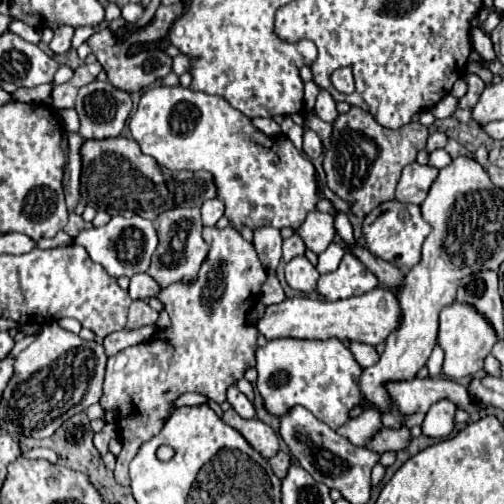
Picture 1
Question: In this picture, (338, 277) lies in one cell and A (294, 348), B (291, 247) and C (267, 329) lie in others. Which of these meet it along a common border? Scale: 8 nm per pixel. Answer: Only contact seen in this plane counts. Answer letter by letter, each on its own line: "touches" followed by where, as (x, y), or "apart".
A: apart
B: apart
C: touches (350, 296)

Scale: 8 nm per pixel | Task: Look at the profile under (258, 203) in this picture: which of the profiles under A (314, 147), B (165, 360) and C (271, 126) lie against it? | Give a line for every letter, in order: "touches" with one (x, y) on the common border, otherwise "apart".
A: touches (306, 155)
B: touches (233, 228)
C: touches (262, 131)

